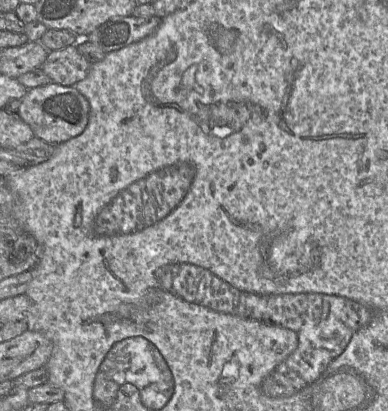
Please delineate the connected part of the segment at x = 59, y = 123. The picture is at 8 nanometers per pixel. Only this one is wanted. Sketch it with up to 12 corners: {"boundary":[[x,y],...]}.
{"boundary":[[74,86],[28,89],[18,114],[59,145],[84,132],[89,101]]}

